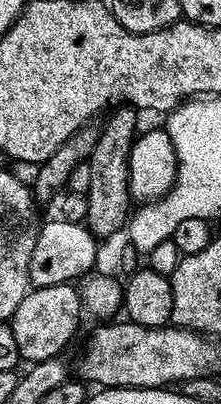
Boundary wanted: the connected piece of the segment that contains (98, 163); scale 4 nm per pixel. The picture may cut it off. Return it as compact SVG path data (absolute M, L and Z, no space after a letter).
M131 106L120 107L124 108L118 109L105 124L102 124L98 142L94 142L94 150L86 161L90 168L86 227L97 238L123 229L130 219L130 209L134 204L128 188L128 155L131 154L133 141L138 136L138 129L136 130L138 112Z

